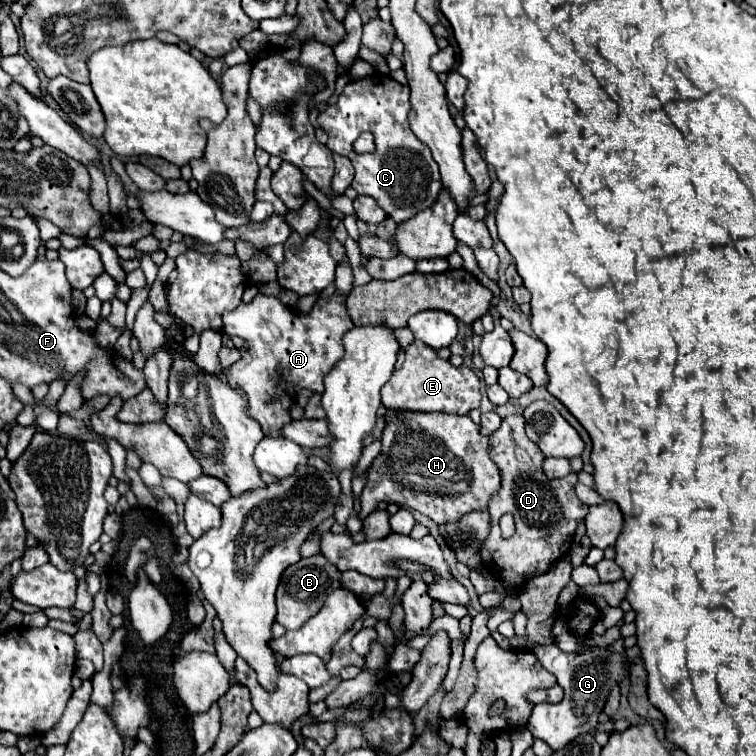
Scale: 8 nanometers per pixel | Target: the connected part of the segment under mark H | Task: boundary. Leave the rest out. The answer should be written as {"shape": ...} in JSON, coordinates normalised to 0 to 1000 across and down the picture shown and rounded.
{"shape":[[[511,546],[511,565],[505,573],[505,597],[492,612],[487,639],[476,655],[476,687],[487,684],[503,663],[537,668],[566,681],[579,694],[601,692],[611,681],[643,673],[651,652],[661,647],[661,623],[646,602],[646,578],[635,575],[635,565],[622,552],[590,546]]]}

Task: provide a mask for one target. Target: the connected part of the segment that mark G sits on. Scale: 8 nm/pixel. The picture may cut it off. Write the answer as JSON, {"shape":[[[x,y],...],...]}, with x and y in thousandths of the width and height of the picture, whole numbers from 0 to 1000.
{"shape":[[[696,848],[696,858],[712,869],[712,874],[735,893],[738,906],[746,909],[746,925],[738,933],[709,933],[704,948],[698,954],[698,967],[706,978],[717,978],[730,993],[743,991],[743,985],[754,983],[759,975],[770,970],[783,970],[791,959],[791,946],[804,922],[804,911],[812,903],[820,903],[825,896],[828,869],[815,866],[799,856],[783,856],[772,866],[746,864],[735,853],[709,853]]]}

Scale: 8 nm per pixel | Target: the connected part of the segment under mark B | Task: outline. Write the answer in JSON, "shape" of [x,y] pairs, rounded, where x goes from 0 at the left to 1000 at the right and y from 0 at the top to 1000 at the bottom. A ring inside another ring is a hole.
{"shape":[[[415,734],[384,747],[376,755],[376,763],[370,766],[365,782],[365,798],[368,798],[365,821],[378,832],[397,832],[399,824],[405,824],[415,811],[421,811],[437,782],[447,776],[450,776],[450,755],[442,753],[442,747],[437,747],[426,734]]]}

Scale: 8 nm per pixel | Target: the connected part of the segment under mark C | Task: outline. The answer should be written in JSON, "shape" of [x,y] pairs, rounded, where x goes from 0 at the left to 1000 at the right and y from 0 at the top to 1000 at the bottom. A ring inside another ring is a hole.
{"shape":[[[497,94],[481,104],[460,110],[447,134],[421,152],[421,165],[434,179],[431,194],[444,205],[452,205],[452,200],[468,200],[466,192],[476,176],[489,173],[495,179],[495,202],[463,202],[463,213],[471,226],[466,247],[476,258],[495,261],[511,284],[524,295],[540,292],[558,276],[569,274],[585,250],[579,218],[571,210],[569,197],[558,192],[558,187],[553,187],[553,181],[542,173],[540,147],[540,112],[532,112],[519,102]]]}

